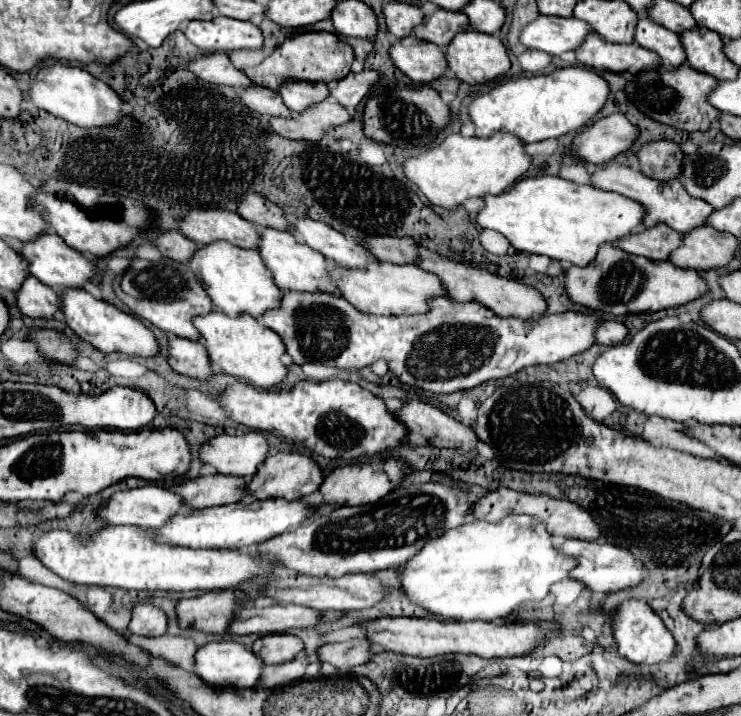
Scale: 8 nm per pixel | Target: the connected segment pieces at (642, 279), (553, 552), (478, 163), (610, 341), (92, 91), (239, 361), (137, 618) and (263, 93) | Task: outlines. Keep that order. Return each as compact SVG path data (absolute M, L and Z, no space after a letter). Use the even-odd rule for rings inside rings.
M602 244L596 258L584 266L564 270L564 290L568 298L588 310L598 310L606 316L622 316L636 312L656 312L686 304L708 292L696 270L682 270L670 262L656 262L642 256L632 256L612 244Z
M506 516L496 524L472 520L464 526L446 530L436 542L428 542L412 562L404 568L402 584L410 600L434 614L454 618L454 620L504 620L520 604L544 600L550 586L568 580L570 572L576 568L576 558L564 554L554 544L554 536L548 532L546 524L532 516Z
M494 132L488 138L448 134L440 144L428 146L424 154L410 156L404 162L404 174L434 206L454 208L472 196L500 194L512 186L512 182L520 180L530 166L530 156L524 154L522 146L516 136L506 132Z
M606 320L606 322L600 322L598 328L596 328L596 344L606 344L606 346L614 346L618 344L620 340L624 340L628 334L626 326L622 322L616 322L616 320Z
M56 62L52 66L46 66L38 72L38 76L32 80L30 90L26 92L28 100L40 108L46 110L66 122L72 122L82 128L92 126L110 126L122 120L122 102L102 80L96 80L92 74L88 74L82 68L74 68L64 62Z
M212 310L204 316L196 316L192 324L200 332L200 338L208 350L210 362L224 374L246 380L258 388L274 388L284 380L286 366L280 362L280 356L284 354L284 342L276 332L258 324L256 318L248 314L230 318L224 312Z
M136 604L132 610L132 620L128 630L138 636L162 636L168 630L168 616L164 610L156 608L154 604Z
M248 86L240 92L240 100L250 108L256 110L258 114L268 114L268 116L292 116L288 108L284 106L282 98L278 92L264 88L264 86Z

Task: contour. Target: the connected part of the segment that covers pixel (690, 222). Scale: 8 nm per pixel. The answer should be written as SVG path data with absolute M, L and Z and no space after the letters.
M608 162L604 164L604 168L598 168L596 172L592 172L592 186L600 188L600 190L610 190L610 192L618 192L638 204L644 206L644 218L642 218L642 226L650 228L656 224L668 224L670 228L674 228L680 234L686 234L690 230L694 230L696 226L702 226L708 218L708 214L714 210L712 206L708 206L708 202L700 200L700 198L692 198L684 186L680 184L678 178L668 180L668 182L660 182L654 178L644 176L640 170L618 164L618 162Z

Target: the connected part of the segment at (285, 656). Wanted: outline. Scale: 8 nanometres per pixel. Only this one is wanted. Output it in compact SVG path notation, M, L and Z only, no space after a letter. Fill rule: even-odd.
M266 634L252 646L264 658L264 664L290 662L304 650L304 642L294 634Z

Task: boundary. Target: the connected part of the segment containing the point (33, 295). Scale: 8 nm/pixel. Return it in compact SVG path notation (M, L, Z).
M34 276L24 278L22 286L14 294L18 310L30 318L54 318L56 310L60 310L58 294Z

